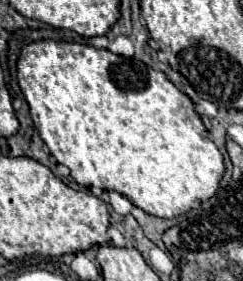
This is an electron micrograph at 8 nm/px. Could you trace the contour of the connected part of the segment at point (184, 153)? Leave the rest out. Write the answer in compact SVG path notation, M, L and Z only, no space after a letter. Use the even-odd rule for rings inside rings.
M37 40L21 50L17 78L39 136L55 160L71 170L77 184L115 190L143 212L159 218L189 212L217 192L225 172L223 154L211 142L191 98L175 88L163 72L89 44Z

